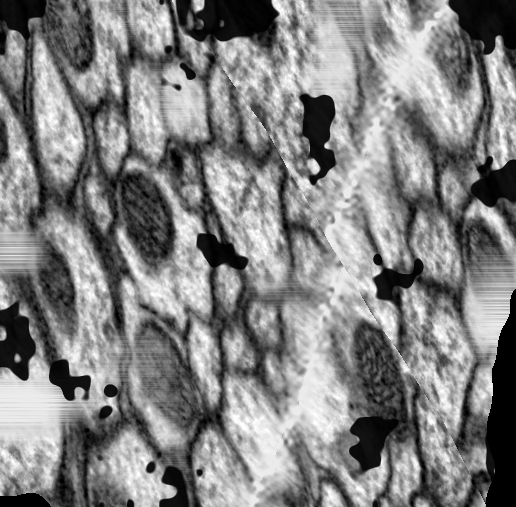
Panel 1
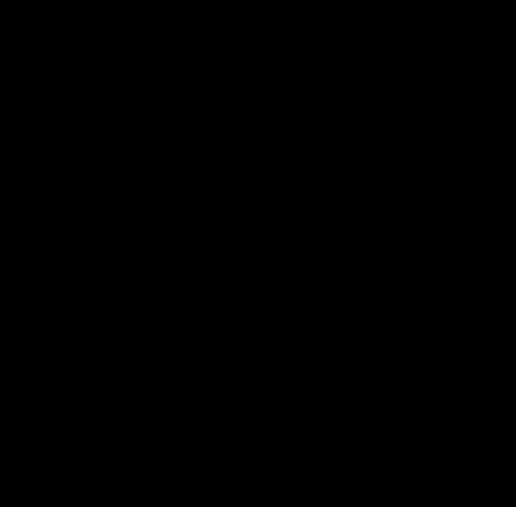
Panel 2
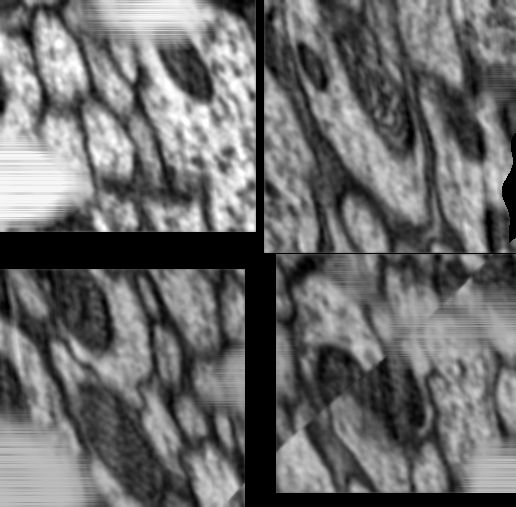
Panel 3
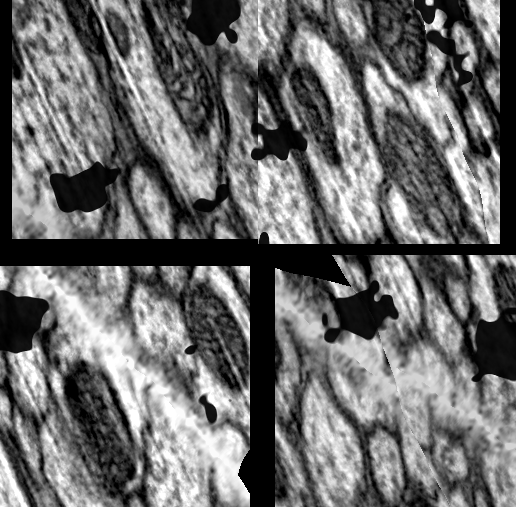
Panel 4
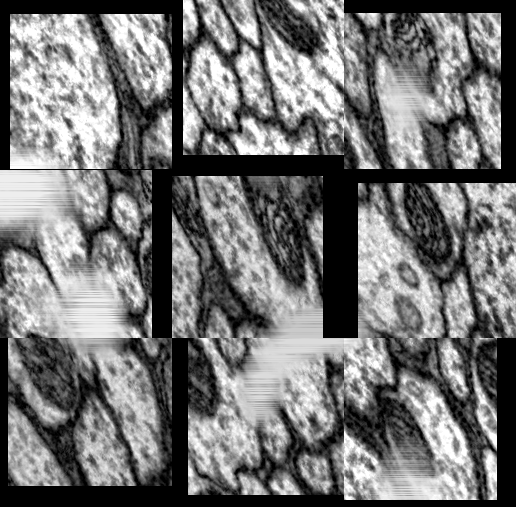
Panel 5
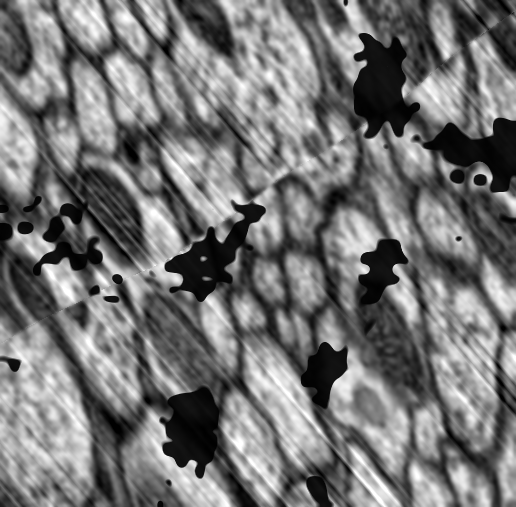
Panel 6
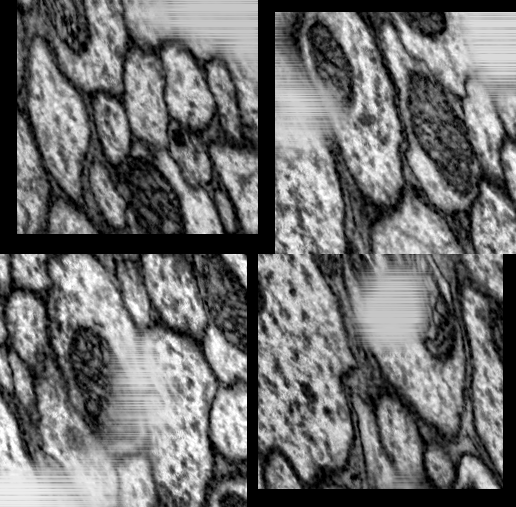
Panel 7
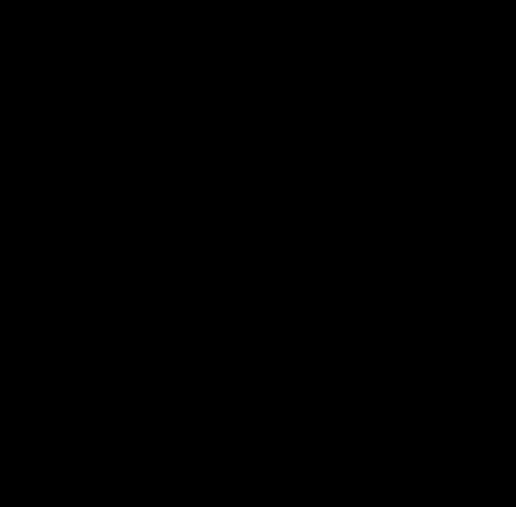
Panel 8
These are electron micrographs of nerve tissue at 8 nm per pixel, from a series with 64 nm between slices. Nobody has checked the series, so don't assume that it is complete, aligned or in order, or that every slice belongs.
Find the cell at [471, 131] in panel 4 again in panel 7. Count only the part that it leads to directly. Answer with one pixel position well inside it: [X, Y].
[515, 116]

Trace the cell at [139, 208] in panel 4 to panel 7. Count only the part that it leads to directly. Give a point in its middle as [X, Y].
[400, 434]

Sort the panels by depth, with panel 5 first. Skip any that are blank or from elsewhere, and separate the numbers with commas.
5, 1, 6, 7, 3, 4

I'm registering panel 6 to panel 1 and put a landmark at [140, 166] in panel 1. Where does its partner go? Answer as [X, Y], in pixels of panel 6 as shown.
[97, 157]

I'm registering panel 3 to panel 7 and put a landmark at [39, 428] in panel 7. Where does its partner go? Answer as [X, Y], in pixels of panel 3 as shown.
[327, 420]

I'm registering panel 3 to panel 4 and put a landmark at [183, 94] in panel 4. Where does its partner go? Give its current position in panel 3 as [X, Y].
[384, 120]

